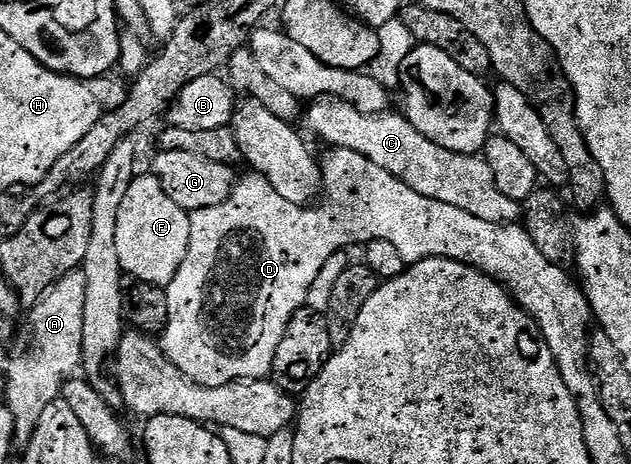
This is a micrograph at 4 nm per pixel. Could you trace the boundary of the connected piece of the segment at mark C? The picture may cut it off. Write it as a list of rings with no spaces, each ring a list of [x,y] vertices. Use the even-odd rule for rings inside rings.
[[[319,97],[309,102],[310,110],[306,113],[307,134],[315,133],[322,141],[327,141],[327,146],[356,151],[367,157],[376,167],[384,167],[396,179],[400,179],[416,195],[424,195],[428,199],[436,199],[440,203],[448,203],[448,207],[460,207],[460,211],[468,211],[468,215],[476,215],[476,219],[484,219],[484,223],[500,223],[513,225],[521,218],[522,207],[516,199],[508,199],[492,179],[492,171],[486,161],[478,155],[448,151],[412,127],[412,123],[401,112],[393,113],[362,113],[354,105],[339,100],[338,97]]]

